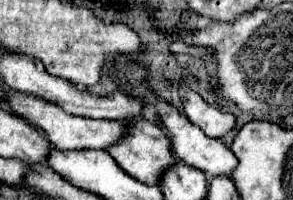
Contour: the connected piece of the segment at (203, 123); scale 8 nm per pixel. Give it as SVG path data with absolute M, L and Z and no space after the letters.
M186 92L182 102L184 102L184 112L188 120L198 128L202 128L204 134L210 138L222 138L236 124L234 114L222 112L220 108L208 104L198 92Z

